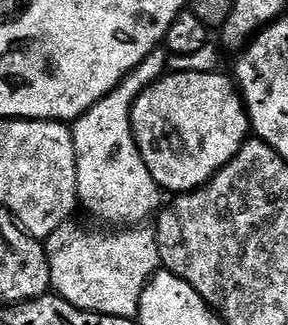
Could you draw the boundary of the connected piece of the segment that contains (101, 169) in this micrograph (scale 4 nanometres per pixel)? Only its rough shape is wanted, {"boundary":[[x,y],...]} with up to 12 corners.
{"boundary":[[153,50],[72,123],[79,206],[136,228],[162,205],[134,100],[165,76]]}

